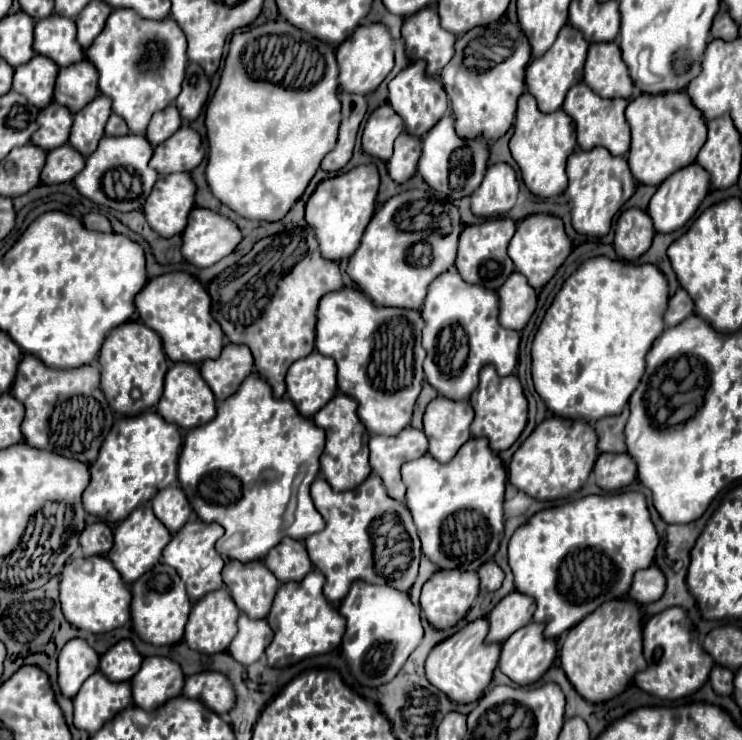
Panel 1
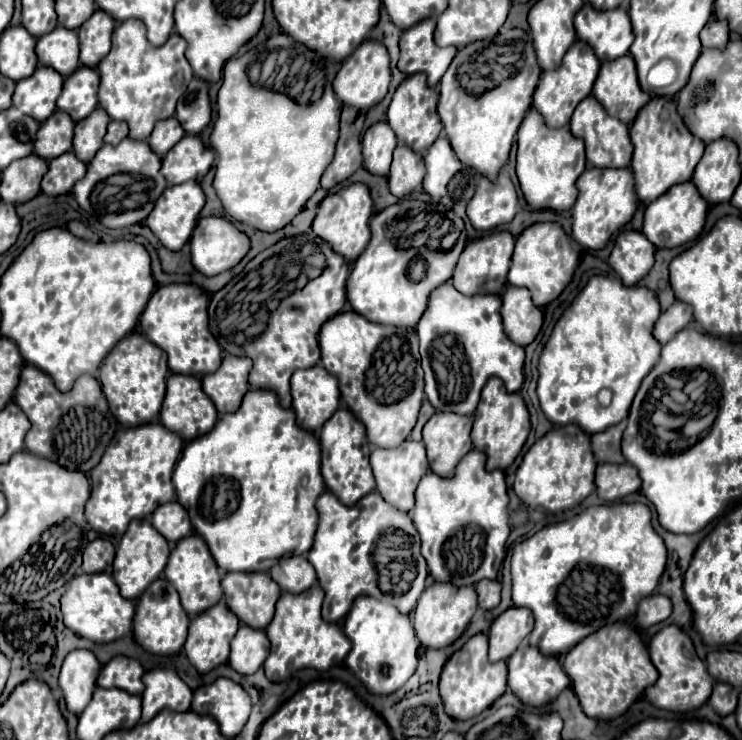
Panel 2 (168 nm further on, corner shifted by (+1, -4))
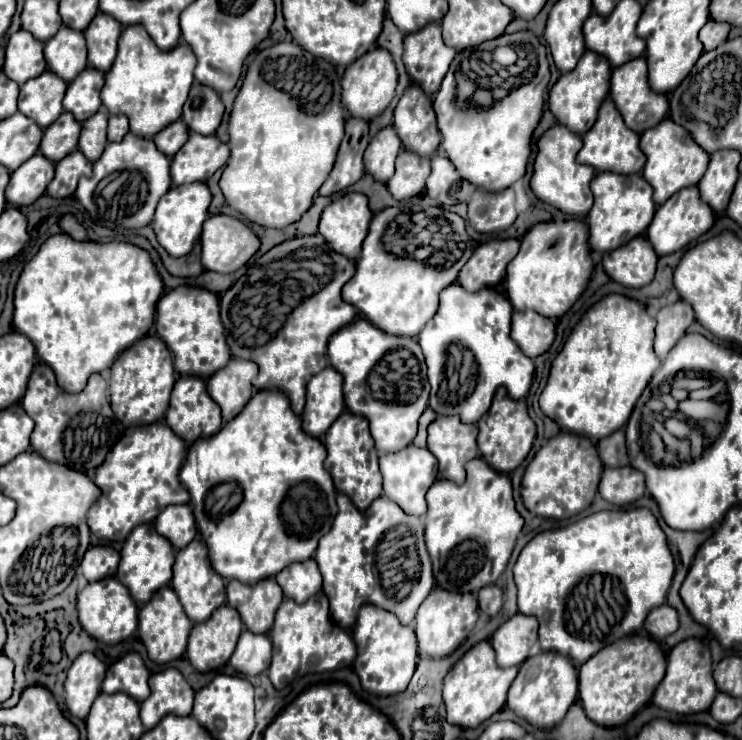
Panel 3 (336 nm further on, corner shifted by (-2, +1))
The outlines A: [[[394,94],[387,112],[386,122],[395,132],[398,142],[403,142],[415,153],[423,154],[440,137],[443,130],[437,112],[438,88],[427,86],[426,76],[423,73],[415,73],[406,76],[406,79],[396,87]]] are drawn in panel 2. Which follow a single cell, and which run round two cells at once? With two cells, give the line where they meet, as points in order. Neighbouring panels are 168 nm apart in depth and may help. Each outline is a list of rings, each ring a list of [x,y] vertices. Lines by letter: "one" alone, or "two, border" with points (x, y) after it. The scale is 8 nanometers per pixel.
A: one

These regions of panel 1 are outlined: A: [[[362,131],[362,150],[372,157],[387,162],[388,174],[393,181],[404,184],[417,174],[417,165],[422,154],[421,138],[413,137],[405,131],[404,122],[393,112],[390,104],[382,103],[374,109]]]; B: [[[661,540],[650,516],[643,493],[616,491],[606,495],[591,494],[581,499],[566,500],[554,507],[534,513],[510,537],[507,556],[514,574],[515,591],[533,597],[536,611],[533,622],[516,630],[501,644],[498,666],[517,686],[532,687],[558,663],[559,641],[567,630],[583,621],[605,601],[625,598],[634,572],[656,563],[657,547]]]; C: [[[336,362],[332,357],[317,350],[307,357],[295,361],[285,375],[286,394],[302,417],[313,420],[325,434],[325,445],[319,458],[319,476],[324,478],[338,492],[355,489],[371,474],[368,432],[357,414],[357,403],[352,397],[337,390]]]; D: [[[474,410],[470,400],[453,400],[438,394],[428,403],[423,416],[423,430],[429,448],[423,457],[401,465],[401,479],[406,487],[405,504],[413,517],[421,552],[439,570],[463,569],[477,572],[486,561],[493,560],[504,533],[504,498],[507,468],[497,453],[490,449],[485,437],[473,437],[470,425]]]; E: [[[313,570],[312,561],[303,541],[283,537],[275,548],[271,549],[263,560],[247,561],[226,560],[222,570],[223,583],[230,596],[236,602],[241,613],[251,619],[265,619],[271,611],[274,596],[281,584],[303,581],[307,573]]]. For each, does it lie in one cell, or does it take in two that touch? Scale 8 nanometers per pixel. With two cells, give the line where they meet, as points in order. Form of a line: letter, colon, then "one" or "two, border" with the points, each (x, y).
A: two, border (404, 131), (394, 140), (391, 157), (387, 162)
B: two, border (533, 622), (540, 622), (543, 625), (543, 634), (546, 637), (557, 640)
C: two, border (338, 391), (324, 405), (312, 417)
D: two, border (471, 438), (468, 438), (451, 459), (445, 462), (427, 453)
E: two, border (263, 560), (263, 563), (280, 584)

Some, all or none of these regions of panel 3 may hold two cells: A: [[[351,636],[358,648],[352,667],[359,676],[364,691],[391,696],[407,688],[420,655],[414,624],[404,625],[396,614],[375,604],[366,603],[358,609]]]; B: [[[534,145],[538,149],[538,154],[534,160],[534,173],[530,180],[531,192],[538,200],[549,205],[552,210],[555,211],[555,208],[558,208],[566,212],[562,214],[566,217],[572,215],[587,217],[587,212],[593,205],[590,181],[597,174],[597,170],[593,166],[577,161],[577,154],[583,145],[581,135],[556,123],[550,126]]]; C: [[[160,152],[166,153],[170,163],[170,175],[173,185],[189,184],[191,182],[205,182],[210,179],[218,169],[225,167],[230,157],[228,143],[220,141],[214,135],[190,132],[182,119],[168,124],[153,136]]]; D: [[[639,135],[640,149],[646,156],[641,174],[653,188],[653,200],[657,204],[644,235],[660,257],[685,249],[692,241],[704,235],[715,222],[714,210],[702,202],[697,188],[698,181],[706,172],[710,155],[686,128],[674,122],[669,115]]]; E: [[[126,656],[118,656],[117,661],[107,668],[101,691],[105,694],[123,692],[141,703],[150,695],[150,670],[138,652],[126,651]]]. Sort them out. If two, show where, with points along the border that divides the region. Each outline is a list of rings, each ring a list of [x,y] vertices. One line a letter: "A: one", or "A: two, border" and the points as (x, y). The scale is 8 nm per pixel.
A: one
B: one
C: two, border (190, 132), (181, 146), (171, 159)
D: two, border (696, 186), (687, 185), (681, 187), (657, 205)
E: one

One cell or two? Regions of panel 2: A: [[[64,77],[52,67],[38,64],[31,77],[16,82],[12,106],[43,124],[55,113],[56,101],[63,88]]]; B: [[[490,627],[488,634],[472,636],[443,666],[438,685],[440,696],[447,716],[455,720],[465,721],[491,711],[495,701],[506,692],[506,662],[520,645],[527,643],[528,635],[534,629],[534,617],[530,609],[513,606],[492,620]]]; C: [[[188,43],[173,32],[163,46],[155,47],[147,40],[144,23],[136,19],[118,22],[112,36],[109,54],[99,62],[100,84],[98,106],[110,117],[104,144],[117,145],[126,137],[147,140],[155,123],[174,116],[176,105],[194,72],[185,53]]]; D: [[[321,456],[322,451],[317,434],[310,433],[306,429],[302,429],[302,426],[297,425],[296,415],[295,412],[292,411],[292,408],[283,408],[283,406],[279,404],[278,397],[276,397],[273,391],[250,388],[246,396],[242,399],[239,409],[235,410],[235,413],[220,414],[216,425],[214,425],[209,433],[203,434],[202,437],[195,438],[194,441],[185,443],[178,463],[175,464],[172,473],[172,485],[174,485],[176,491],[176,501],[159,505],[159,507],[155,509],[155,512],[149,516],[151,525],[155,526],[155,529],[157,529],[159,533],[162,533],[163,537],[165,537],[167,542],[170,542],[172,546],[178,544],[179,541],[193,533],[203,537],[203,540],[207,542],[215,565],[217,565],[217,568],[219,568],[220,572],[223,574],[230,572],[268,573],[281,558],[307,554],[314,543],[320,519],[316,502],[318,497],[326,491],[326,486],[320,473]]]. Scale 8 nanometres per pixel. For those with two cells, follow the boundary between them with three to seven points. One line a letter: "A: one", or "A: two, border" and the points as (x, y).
A: one
B: two, border (488, 634), (487, 658), (493, 662), (499, 660), (505, 662)
C: two, border (110, 120), (123, 120), (127, 126), (128, 136)
D: two, border (176, 501), (186, 511), (193, 532)

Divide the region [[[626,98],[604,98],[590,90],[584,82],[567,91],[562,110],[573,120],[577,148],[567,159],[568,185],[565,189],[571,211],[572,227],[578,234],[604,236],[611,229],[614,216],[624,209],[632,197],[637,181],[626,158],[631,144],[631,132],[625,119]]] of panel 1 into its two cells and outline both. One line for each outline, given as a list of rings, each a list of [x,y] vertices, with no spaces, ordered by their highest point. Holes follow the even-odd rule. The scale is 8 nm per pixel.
[[[584,82],[576,83],[567,91],[562,110],[573,120],[577,146],[583,151],[604,147],[613,156],[627,156],[631,144],[631,132],[625,119],[626,98],[604,98],[590,90]]]
[[[598,146],[588,151],[576,148],[570,153],[566,165],[568,185],[565,189],[571,211],[572,227],[578,234],[604,236],[611,229],[614,216],[624,209],[625,203],[632,197],[637,181],[634,179],[625,156],[613,156],[608,149]]]

